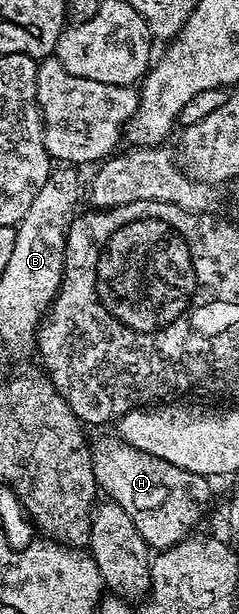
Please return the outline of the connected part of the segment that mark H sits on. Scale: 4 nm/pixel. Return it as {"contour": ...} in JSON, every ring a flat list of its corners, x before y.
{"contour":[[118,436,95,442,92,445,91,461,96,487,102,493,104,491,112,503,125,510,125,514,129,515,133,526,136,526,137,532,141,534,142,540,153,550,160,552,186,539,186,536,192,533,190,531,193,526,202,518,203,514,208,512,213,502,212,481,208,477,193,474,189,470,182,470,181,467,174,466,165,459,129,446]]}

